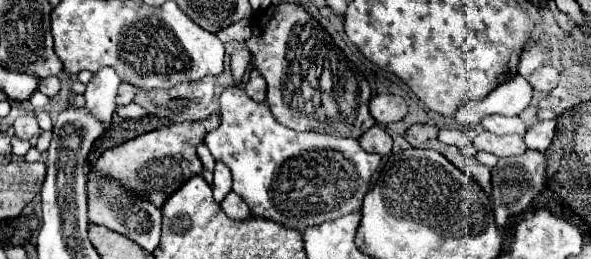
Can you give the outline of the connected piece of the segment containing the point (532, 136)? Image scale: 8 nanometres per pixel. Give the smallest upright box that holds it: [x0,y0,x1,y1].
[526,121,556,151]

